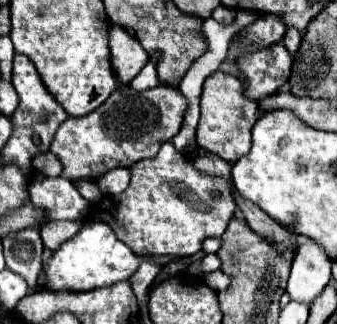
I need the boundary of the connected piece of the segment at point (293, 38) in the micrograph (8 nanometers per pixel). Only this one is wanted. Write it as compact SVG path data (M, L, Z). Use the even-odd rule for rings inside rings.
M288 28L282 42L284 42L286 50L288 50L290 54L294 54L294 52L298 50L298 46L300 46L300 40L302 40L302 34L298 34L298 30L294 30L294 28Z

